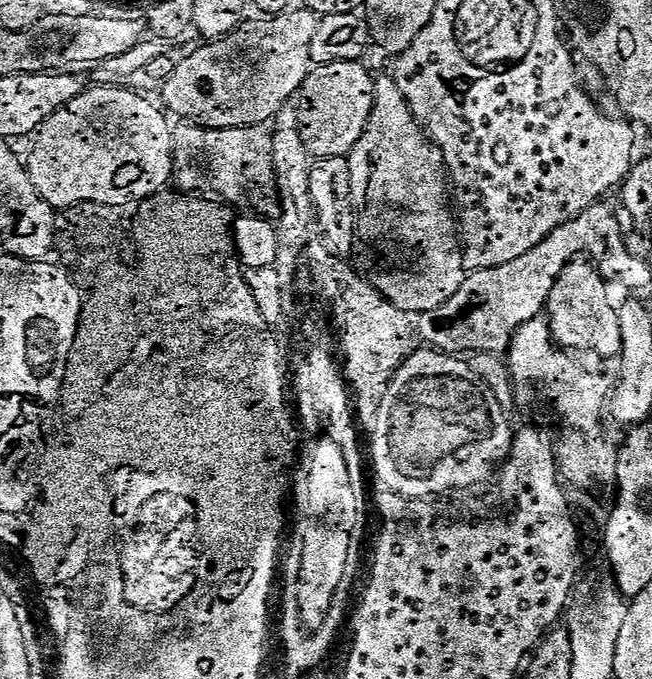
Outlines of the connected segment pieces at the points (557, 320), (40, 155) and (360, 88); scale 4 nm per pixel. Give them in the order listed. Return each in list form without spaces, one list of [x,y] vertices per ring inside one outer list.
[[[584,258],[569,260],[561,273],[553,282],[553,289],[546,301],[547,319],[552,329],[552,339],[561,349],[577,350],[576,348],[597,348],[604,356],[617,355],[620,352],[620,327],[616,317],[617,309],[612,308],[608,301],[609,289],[603,277],[596,271],[596,266]]]
[[[92,86],[80,96],[75,96],[64,108],[58,109],[49,120],[45,120],[31,137],[32,149],[28,152],[28,160],[26,156],[26,169],[36,193],[57,210],[81,202],[107,206],[111,200],[119,198],[120,192],[128,192],[143,180],[158,175],[173,161],[173,129],[168,128],[169,117],[157,108],[146,97],[128,88]]]
[[[351,60],[350,62],[334,62],[313,67],[304,86],[298,93],[300,100],[300,122],[298,121],[299,139],[304,148],[313,158],[322,156],[348,156],[352,148],[366,130],[369,118],[372,117],[372,107],[376,101],[376,82],[373,73],[364,69],[363,63]]]

